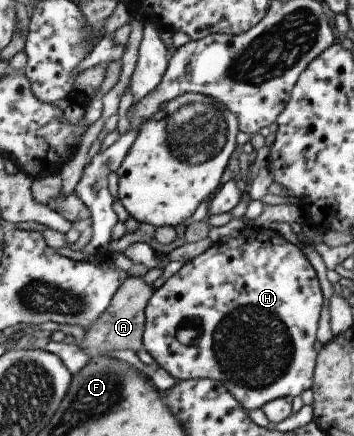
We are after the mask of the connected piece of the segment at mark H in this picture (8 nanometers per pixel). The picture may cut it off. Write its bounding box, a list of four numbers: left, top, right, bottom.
[144,226,323,410]

